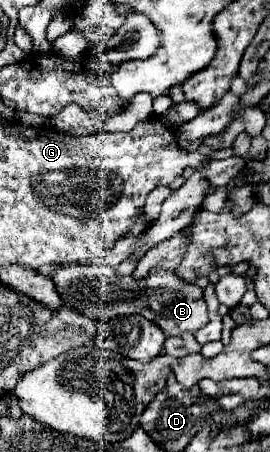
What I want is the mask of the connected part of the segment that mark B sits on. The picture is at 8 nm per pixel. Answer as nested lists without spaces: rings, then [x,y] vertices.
[[[69,264],[51,274],[51,280],[67,308],[75,308],[91,320],[107,322],[117,316],[141,314],[163,328],[165,336],[179,336],[183,332],[195,334],[207,324],[207,306],[203,290],[195,284],[185,284],[177,274],[149,272],[147,278],[135,280],[135,276],[119,276],[111,266],[97,264]]]

